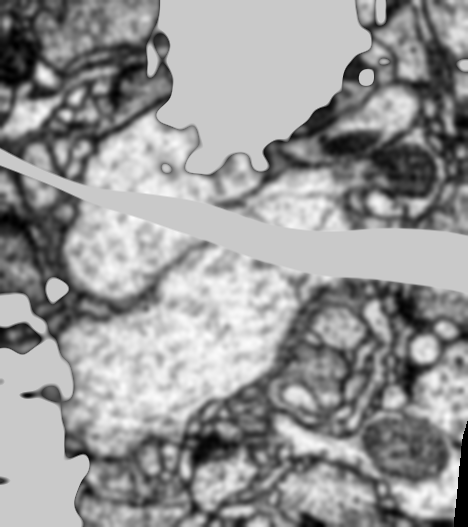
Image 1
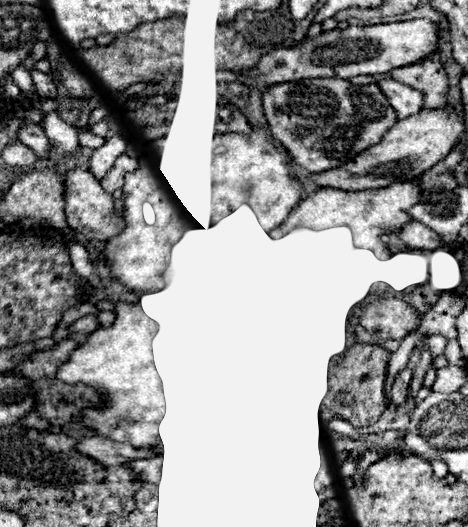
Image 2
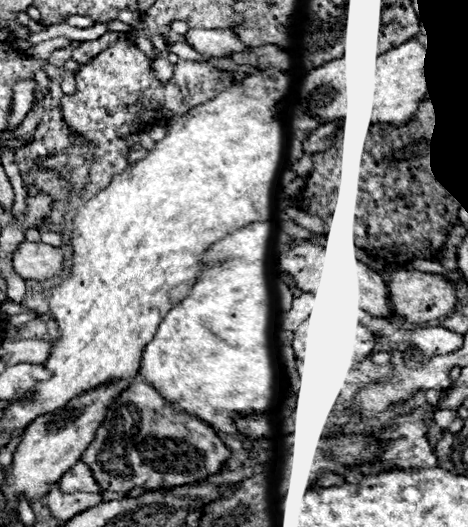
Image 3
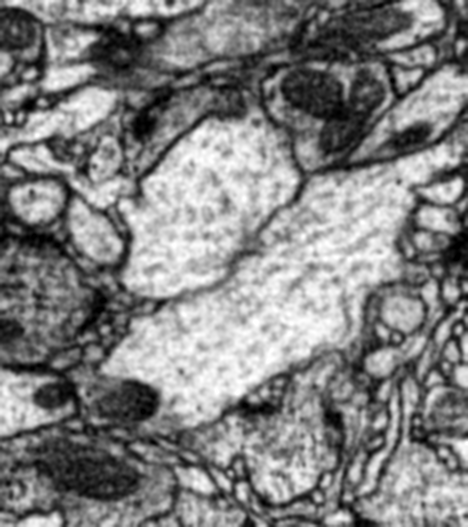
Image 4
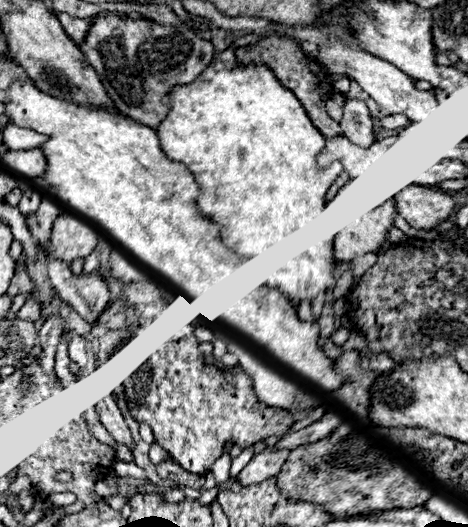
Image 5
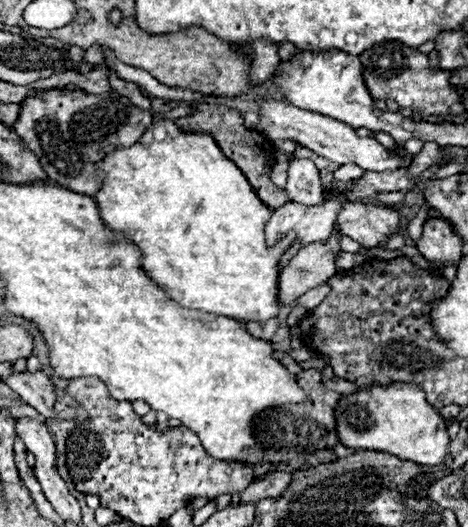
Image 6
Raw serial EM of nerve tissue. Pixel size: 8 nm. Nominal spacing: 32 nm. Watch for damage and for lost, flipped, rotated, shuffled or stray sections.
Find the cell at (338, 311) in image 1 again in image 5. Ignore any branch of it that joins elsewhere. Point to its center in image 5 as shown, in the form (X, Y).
(75, 235)

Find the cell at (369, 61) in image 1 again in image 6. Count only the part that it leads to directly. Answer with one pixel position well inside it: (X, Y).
(6, 113)

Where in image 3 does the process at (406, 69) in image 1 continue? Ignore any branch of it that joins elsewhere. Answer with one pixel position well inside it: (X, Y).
(63, 504)

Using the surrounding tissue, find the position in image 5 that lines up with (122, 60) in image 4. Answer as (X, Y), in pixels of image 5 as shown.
(355, 28)

